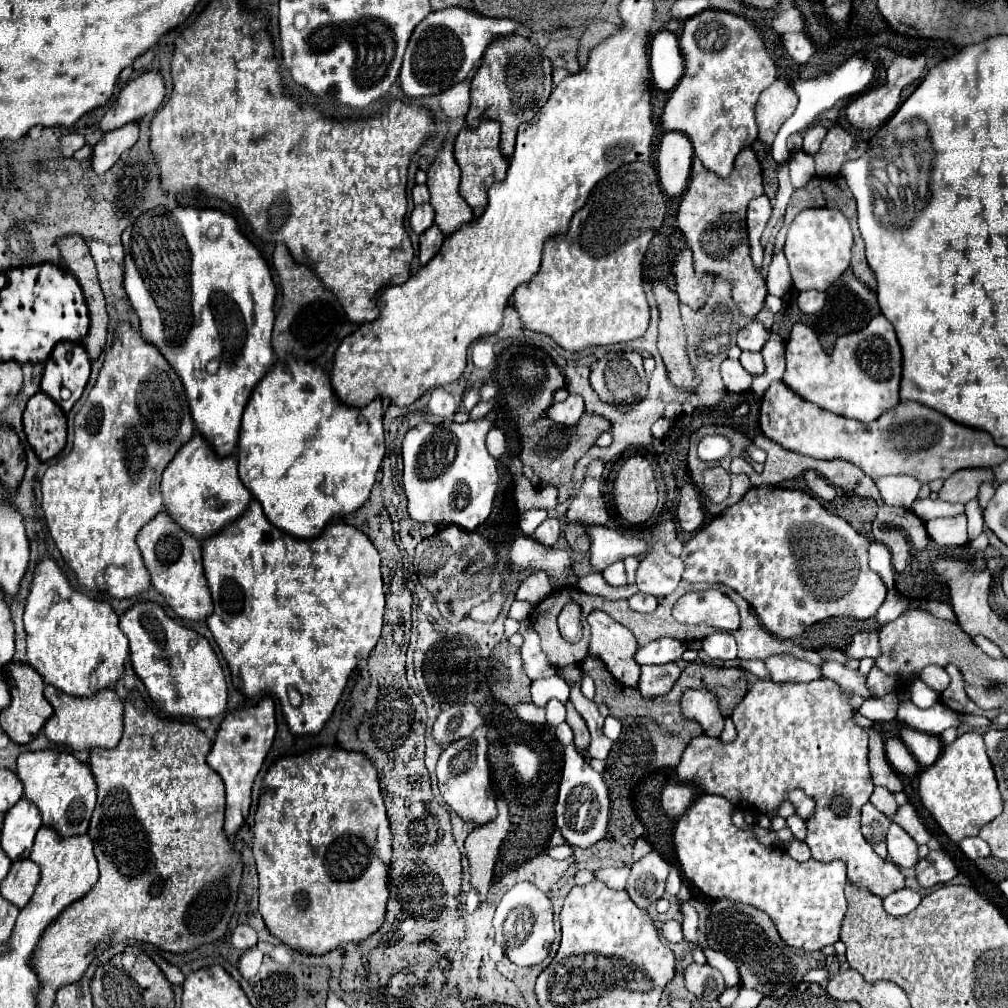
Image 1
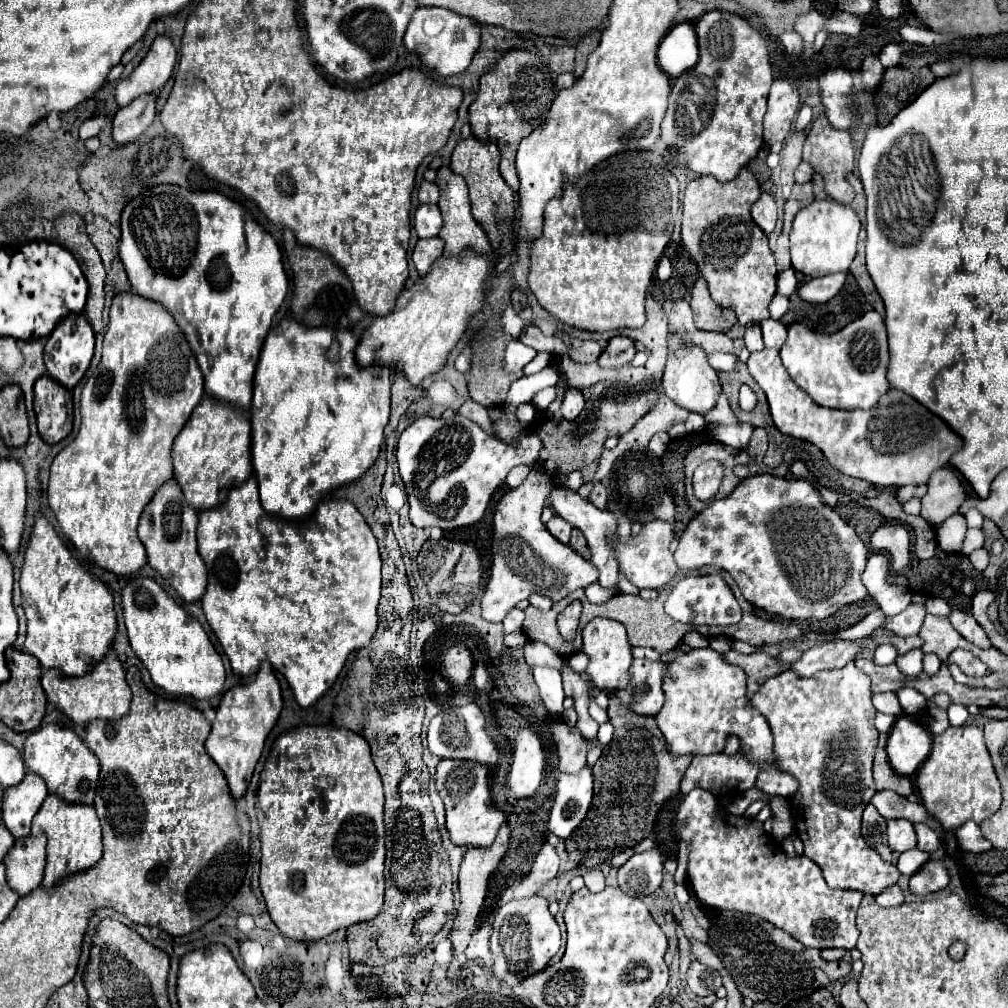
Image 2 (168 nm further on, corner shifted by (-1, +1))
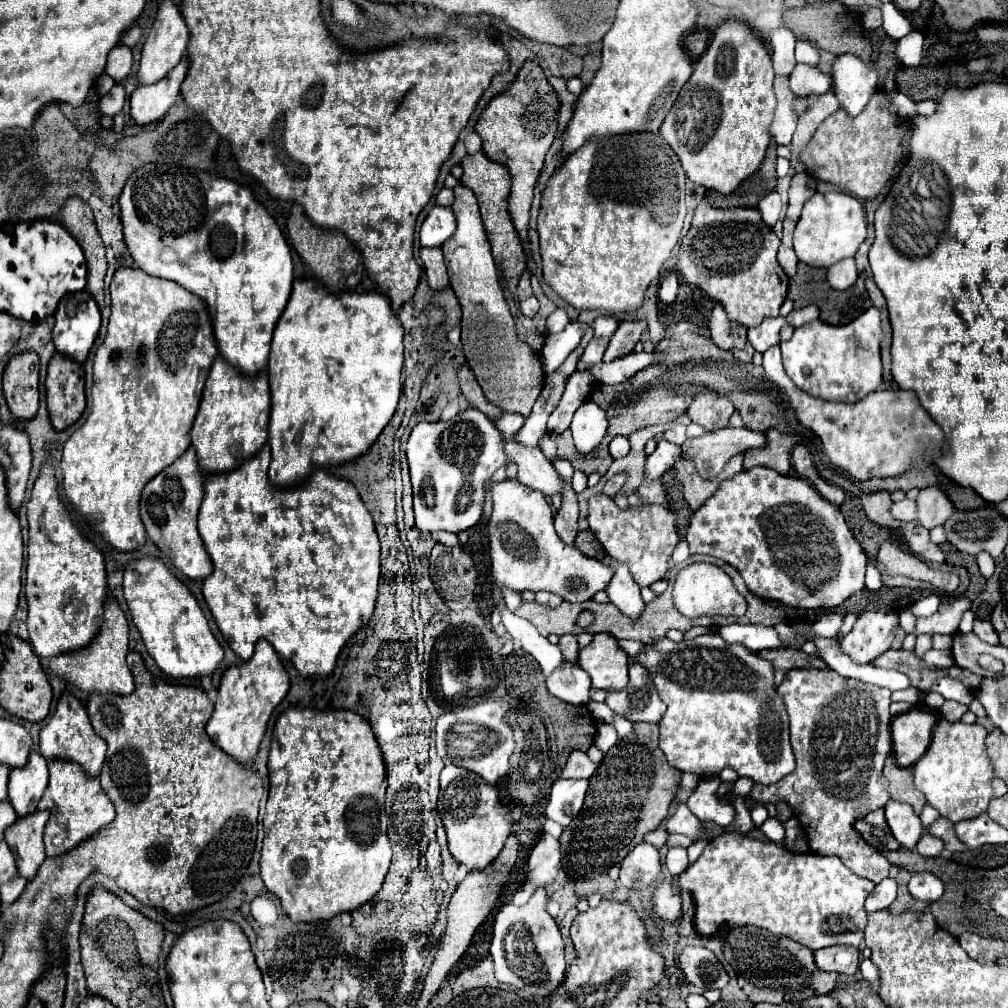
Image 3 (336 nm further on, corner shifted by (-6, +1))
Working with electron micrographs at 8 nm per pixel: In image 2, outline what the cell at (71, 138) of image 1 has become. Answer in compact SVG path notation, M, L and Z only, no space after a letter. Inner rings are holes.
M100 112L94 118L88 118L82 126L80 126L80 140L88 140L92 136L96 136L106 124L106 112Z

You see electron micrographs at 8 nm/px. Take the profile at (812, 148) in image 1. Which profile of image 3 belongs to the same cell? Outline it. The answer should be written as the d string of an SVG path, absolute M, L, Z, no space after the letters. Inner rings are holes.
M853 54L837 56L837 60L833 62L831 78L833 78L833 92L841 108L849 116L859 116L869 98L879 90L877 72L867 64L863 64L863 60Z

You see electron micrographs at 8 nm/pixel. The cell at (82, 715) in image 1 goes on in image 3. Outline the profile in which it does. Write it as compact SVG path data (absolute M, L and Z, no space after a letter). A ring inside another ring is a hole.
M109 596L105 602L105 620L101 626L99 636L91 644L91 648L85 648L83 652L71 652L67 656L57 656L49 660L49 668L53 674L63 678L65 682L73 684L75 688L87 692L87 694L119 694L119 696L129 696L135 692L133 676L129 672L129 666L125 662L127 656L127 620L119 604Z

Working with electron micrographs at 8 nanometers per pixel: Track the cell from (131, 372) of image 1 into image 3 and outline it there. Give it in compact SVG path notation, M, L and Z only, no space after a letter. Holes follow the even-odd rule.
M119 268L113 276L111 282L111 318L109 318L109 330L107 330L107 338L101 344L101 348L95 352L95 366L93 366L93 410L87 418L87 422L73 432L73 436L65 442L63 446L63 460L61 460L61 470L63 470L63 490L67 500L71 502L71 506L75 508L75 512L85 518L85 520L93 520L97 534L111 544L115 550L119 552L135 552L137 548L141 548L147 540L143 522L139 518L139 500L141 500L141 492L145 488L145 484L149 480L153 480L159 472L163 472L167 466L171 466L187 448L189 448L189 430L193 426L199 402L201 402L201 392L205 386L205 380L209 376L209 370L213 366L217 358L217 348L215 348L215 338L211 332L211 320L207 320L207 310L205 304L191 296L191 292L187 292L183 286L169 282L169 280L155 280L153 276L147 276L143 270L139 268Z

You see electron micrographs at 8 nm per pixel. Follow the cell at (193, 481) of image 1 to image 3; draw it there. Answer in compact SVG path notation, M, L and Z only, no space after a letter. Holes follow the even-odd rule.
M217 356L211 374L205 382L203 400L191 428L191 446L195 448L201 474L227 474L239 468L239 464L251 460L251 456L255 456L267 442L269 408L271 396L267 374L261 372L255 378L243 378L225 360Z

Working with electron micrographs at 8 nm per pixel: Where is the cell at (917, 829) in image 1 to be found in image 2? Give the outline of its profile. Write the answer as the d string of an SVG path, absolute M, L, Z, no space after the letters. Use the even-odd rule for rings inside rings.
M914 824L914 828L916 828L916 834L918 834L918 844L916 846L920 850L932 854L932 852L936 852L940 848L940 838L938 838L938 834L930 826Z

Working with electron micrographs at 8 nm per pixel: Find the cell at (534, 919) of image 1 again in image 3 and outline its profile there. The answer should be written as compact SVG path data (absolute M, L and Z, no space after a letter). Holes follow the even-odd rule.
M537 890L525 906L503 906L495 916L495 930L491 940L495 978L535 998L549 996L559 986L559 980L563 980L563 972L567 968L563 958L563 938L557 922L547 912L547 900L549 898L545 890Z

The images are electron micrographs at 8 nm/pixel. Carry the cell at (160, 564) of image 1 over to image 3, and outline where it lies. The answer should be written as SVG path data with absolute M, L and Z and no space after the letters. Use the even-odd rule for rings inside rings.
M189 448L171 468L157 474L143 490L141 520L151 542L173 562L173 566L191 580L203 580L213 572L211 558L197 532L197 512L203 498L203 476L197 466L195 450Z

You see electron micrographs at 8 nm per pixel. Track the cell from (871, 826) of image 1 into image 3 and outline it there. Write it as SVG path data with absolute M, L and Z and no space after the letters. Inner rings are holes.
M879 808L875 812L869 812L865 818L861 818L855 828L861 832L867 844L871 844L877 850L899 850L897 840L891 836L891 830L885 822L885 810Z

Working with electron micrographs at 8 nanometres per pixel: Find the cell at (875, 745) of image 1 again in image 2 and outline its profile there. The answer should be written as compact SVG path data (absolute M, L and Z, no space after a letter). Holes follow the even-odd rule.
M880 734L880 742L878 742L878 750L876 750L876 758L874 758L874 782L876 782L876 790L892 790L904 798L908 798L912 794L912 782L910 778L894 772L894 768L888 762L886 756L886 734Z

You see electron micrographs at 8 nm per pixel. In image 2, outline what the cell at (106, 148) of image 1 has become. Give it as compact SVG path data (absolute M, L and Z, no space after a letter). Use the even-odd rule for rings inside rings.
M156 94L140 96L134 100L134 104L120 108L112 120L112 138L118 144L130 144L132 140L138 140L156 116L156 100Z

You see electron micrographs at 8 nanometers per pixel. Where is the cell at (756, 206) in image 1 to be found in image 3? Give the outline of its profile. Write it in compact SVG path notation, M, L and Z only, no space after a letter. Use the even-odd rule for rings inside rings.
M771 192L759 202L757 208L763 216L763 222L767 226L775 226L775 222L779 220L779 212L781 212L781 196L777 192Z

